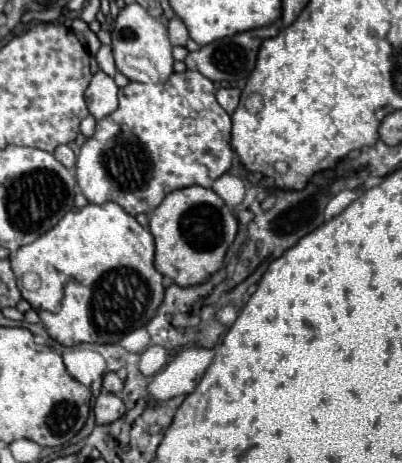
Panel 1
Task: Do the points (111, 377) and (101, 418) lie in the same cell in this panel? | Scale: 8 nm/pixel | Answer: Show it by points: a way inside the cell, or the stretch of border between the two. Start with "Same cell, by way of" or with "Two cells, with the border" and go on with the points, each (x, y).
Two cells, with the border (102, 389), (107, 390), (108, 392), (112, 392), (112, 394), (122, 394)

